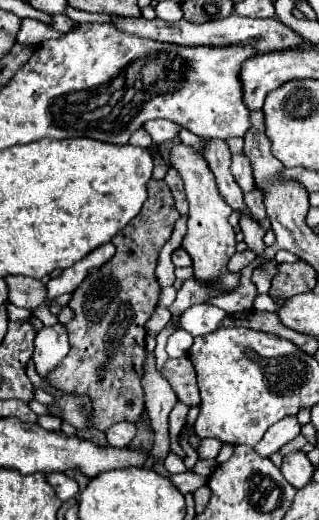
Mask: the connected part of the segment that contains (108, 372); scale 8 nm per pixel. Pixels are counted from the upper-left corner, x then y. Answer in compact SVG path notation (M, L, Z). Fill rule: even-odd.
M149 181L149 201L117 237L113 245L117 253L101 269L85 277L75 289L69 307L75 317L65 325L69 333L71 351L53 373L53 381L69 393L85 393L93 399L95 425L99 431L115 423L137 423L143 411L143 359L145 359L145 323L157 307L161 287L155 277L157 257L161 247L169 241L179 219L173 195L165 181ZM97 365L105 365L103 375L97 375Z

